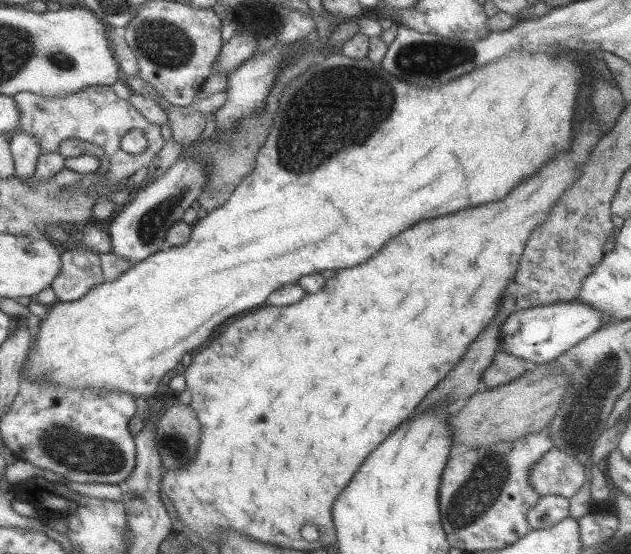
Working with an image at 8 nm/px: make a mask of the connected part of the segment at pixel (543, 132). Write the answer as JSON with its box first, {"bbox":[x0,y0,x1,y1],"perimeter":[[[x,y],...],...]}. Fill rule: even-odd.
{"bbox":[22,49,582,401],"perimeter":[[[517,49],[504,57],[479,65],[464,77],[455,77],[440,87],[414,87],[397,77],[392,77],[381,65],[374,65],[367,57],[352,59],[342,53],[316,54],[310,60],[304,73],[290,81],[280,97],[280,107],[274,115],[271,131],[266,142],[258,150],[256,169],[244,179],[231,195],[231,198],[218,209],[194,222],[194,231],[188,243],[183,246],[171,246],[157,251],[153,256],[134,264],[126,273],[114,281],[98,284],[81,300],[62,302],[53,305],[48,315],[40,321],[37,331],[37,344],[31,348],[31,353],[22,369],[23,375],[29,375],[34,380],[42,380],[66,386],[72,390],[99,388],[132,393],[135,397],[148,401],[159,395],[163,390],[160,381],[172,369],[180,369],[180,361],[186,353],[198,349],[198,345],[208,343],[215,337],[226,319],[238,315],[241,311],[254,309],[266,303],[270,294],[286,284],[294,284],[303,275],[318,274],[326,269],[351,268],[364,263],[373,256],[386,241],[422,220],[457,212],[458,210],[498,201],[508,189],[524,181],[524,177],[538,171],[554,153],[568,149],[572,135],[572,105],[578,89],[578,81],[582,79],[582,69],[576,63],[564,57],[556,57],[556,53],[527,53]]]}

